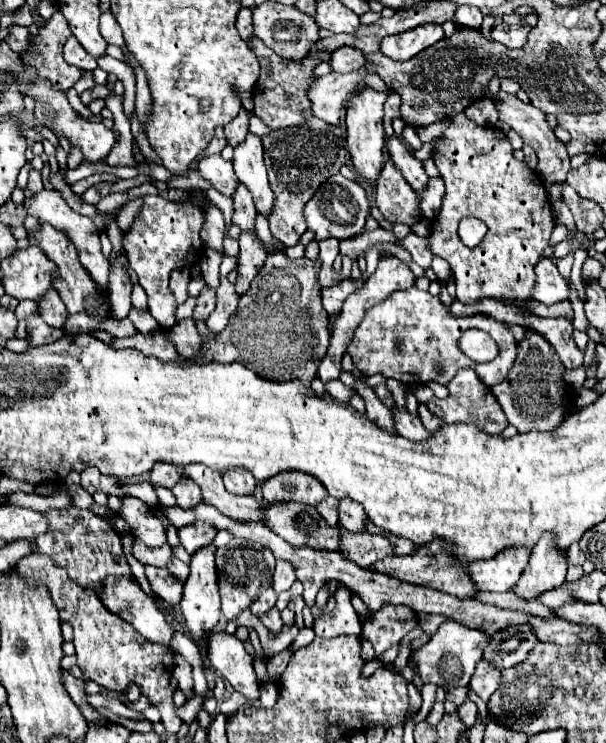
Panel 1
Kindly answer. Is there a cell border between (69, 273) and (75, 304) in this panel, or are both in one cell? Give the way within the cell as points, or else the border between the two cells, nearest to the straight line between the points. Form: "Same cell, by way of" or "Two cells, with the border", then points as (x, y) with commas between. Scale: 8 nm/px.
Same cell, by way of (74, 286)

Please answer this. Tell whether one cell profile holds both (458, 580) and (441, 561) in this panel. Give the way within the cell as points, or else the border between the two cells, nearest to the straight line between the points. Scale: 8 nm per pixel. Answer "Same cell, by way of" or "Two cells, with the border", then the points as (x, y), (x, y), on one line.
Same cell, by way of (449, 571)

